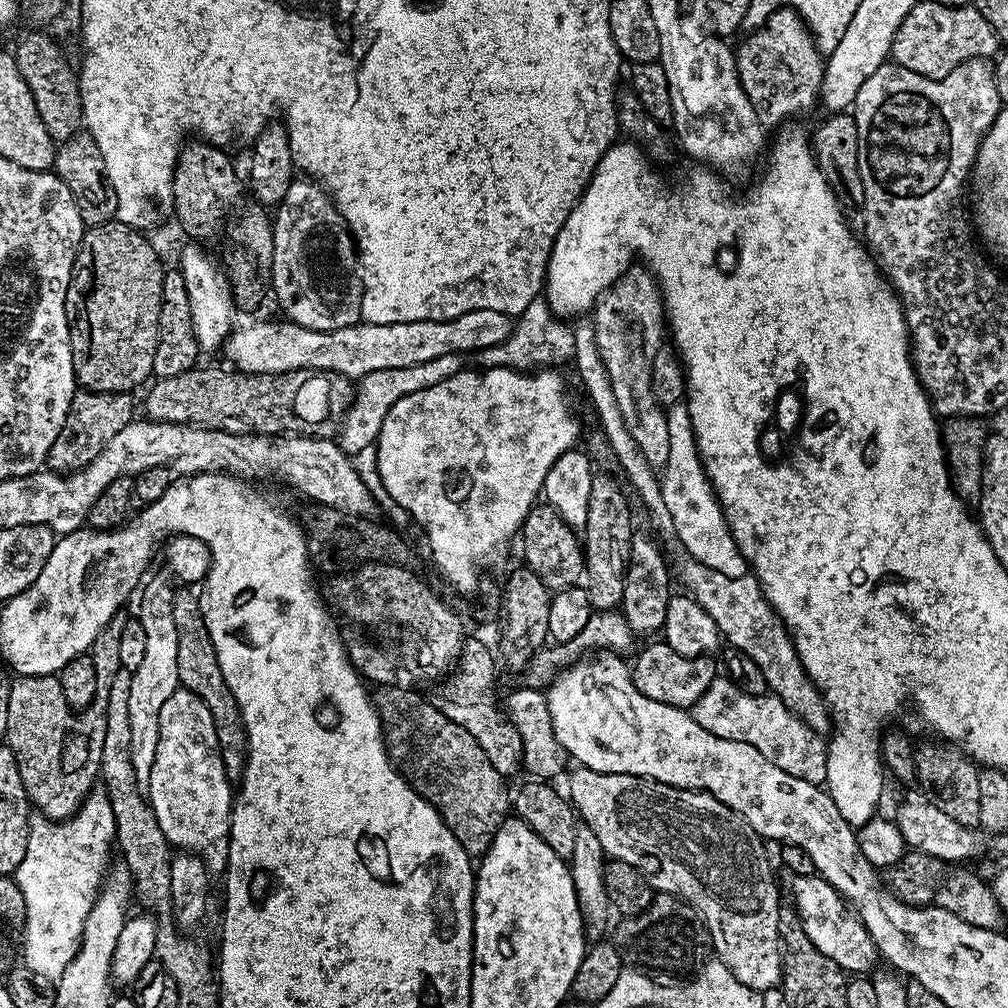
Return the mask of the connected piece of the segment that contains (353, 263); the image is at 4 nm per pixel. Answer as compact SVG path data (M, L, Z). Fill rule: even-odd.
M311 178L293 179L286 198L275 205L272 221L272 271L270 273L270 292L276 295L280 308L291 323L318 330L333 332L346 326L361 323L362 294L364 285L360 282L356 242L348 225L340 216L336 203L317 181Z

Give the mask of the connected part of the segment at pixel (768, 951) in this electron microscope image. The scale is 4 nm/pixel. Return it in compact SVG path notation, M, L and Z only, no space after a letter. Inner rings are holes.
M581 767L575 771L566 787L567 795L579 819L598 834L598 842L602 842L605 853L613 860L638 866L657 893L676 896L696 909L708 929L715 955L732 971L734 978L738 978L738 982L761 994L767 988L777 987L784 974L784 953L778 930L782 901L768 852L764 849L764 837L758 835L737 812L730 810L730 806L718 802L718 798L708 792L670 786L645 776L606 774Z

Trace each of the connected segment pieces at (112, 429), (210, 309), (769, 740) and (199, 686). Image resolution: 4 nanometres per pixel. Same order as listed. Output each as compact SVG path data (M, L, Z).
M87 390L77 391L76 396L70 402L70 410L66 414L66 422L62 430L58 430L58 438L54 438L54 446L50 446L47 467L51 471L67 474L77 472L85 468L118 434L118 430L131 424L134 419L132 413L132 392L89 392Z
M188 242L180 252L178 270L184 279L184 292L188 295L188 309L192 319L192 339L201 353L223 349L230 333L233 331L232 312L234 301L232 286L223 267L219 268L206 253L201 245Z
M717 678L706 694L692 705L690 715L698 726L702 726L702 730L710 730L710 734L718 738L754 746L754 750L758 750L758 754L766 754L778 770L786 770L786 774L794 774L794 778L802 778L811 784L824 784L828 757L825 737L818 735L773 694L746 694L731 680Z
M177 591L173 595L174 626L178 629L178 678L180 687L193 692L202 702L206 702L206 710L214 718L214 730L220 743L220 757L229 781L239 781L244 774L246 759L246 737L244 723L240 717L240 707L230 694L230 686L226 686L226 678L222 678L222 666L218 666L218 658L214 650L214 642L210 642L210 630L206 630L206 618L200 609L200 597L195 591Z

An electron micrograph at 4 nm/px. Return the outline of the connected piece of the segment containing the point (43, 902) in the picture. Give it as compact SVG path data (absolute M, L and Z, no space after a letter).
M98 786L93 787L88 799L80 805L75 815L67 820L51 821L39 812L29 815L26 858L22 858L22 862L16 867L14 879L25 898L25 914L22 921L23 963L30 970L34 970L34 974L42 974L46 979L55 981L58 973L64 972L76 956L76 951L80 948L80 935L84 932L84 923L109 871L110 852L112 844L114 848L116 837L113 806L109 802L107 791Z

